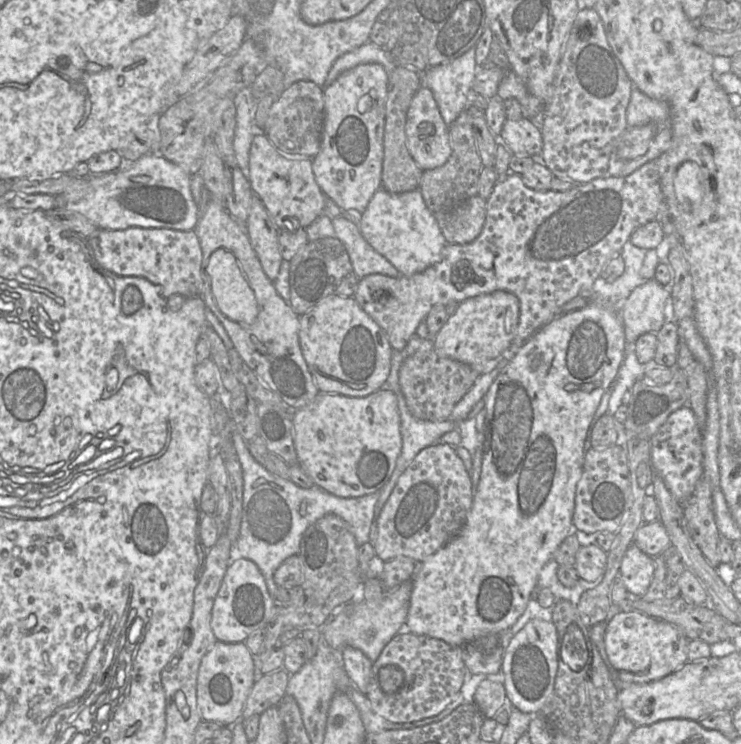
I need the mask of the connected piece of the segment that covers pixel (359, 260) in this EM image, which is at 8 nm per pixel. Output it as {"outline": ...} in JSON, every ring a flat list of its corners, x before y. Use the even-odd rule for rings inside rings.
{"outline":[[339,216,332,218,332,224,335,238,344,245,354,272,359,278,371,274,382,274,393,278,401,275,364,239,356,224]]}

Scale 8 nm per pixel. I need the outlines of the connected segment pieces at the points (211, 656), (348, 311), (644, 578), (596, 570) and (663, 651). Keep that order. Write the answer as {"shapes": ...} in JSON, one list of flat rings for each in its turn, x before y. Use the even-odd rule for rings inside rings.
{"shapes":[[[217,641,203,656,197,676,197,705,202,719,231,727,241,720,247,697,259,675,256,657,244,642]],[[331,295,299,316,299,342,320,393,365,397,382,387,387,380,393,348,385,331,358,305,353,297]],[[632,543,622,559,618,577,631,594,643,596,650,586,654,570,654,558]],[[596,544,581,545,576,553,574,569,579,578,588,582,602,581,607,564,607,552]],[[619,611,611,616,607,621,604,643,612,675,615,680,618,678,618,684,656,681,688,662,689,640,683,633,665,621,638,611]]]}

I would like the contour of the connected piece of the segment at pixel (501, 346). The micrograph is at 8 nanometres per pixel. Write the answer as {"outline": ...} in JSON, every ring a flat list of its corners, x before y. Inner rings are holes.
{"outline":[[495,291,468,298,457,304,447,322,433,337,434,350,439,355,470,365,479,374,488,373,495,367,495,361,509,349,517,332,519,314,519,300,510,292]]}

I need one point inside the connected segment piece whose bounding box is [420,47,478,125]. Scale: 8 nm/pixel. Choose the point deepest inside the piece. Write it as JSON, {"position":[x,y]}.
{"position":[451,83]}

